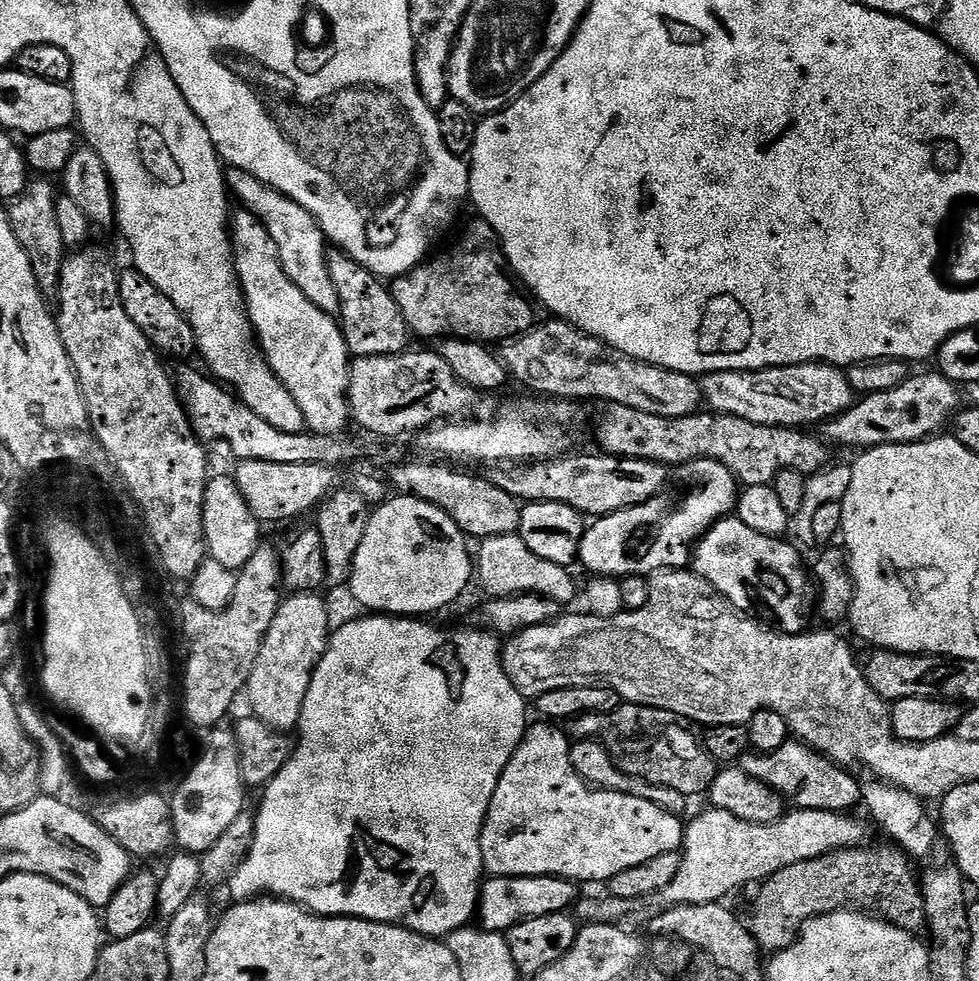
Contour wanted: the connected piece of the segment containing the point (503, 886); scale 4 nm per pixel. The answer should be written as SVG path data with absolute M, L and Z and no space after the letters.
M493 876L483 881L478 901L478 924L486 932L507 934L518 922L542 914L568 912L577 899L577 885L558 876Z

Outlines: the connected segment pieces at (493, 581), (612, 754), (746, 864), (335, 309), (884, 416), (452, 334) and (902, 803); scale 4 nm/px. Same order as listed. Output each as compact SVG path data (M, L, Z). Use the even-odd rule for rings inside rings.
M519 535L481 539L478 546L480 553L475 553L474 556L474 572L478 577L478 584L480 580L481 586L484 587L485 597L542 596L561 606L567 606L575 596L577 599L578 584L576 588L576 580L571 576L571 571L546 562L544 558L538 558L526 546L526 542L520 540Z
M624 702L603 714L575 716L567 721L566 728L577 741L591 738L598 742L622 775L642 784L669 788L685 798L703 797L718 771L716 760L710 758L698 736L691 732L693 729L666 710Z
M717 808L707 810L701 816L687 821L684 830L684 846L679 853L680 869L676 877L662 889L664 904L715 904L723 901L723 896L731 894L735 888L743 884L755 885L786 866L794 866L798 862L819 860L821 856L839 850L845 846L855 845L864 836L864 828L855 820L855 815L839 812L822 812L820 810L792 810L775 820L772 824L755 824L742 818L734 818L734 814L722 812Z
M229 167L226 172L226 187L233 197L241 200L243 207L251 214L257 216L262 226L270 234L270 238L276 247L276 257L284 273L318 306L318 310L329 314L339 313L338 290L334 282L330 282L330 270L328 269L329 249L324 248L326 237L318 222L298 202L294 202L289 196L276 192L267 182L254 178L242 170Z
M931 371L925 376L909 375L902 386L886 390L886 394L857 399L852 407L823 425L823 439L844 448L867 450L883 444L917 444L920 440L935 437L943 429L940 427L947 420L949 423L950 417L961 407L961 389L939 371Z
M476 222L476 225L449 252L435 256L425 259L420 267L405 272L403 276L395 277L390 284L392 300L398 306L413 337L421 336L422 339L433 340L433 342L455 338L473 340L485 346L496 346L499 340L512 342L517 336L523 336L524 333L532 331L537 323L536 312L532 309L533 301L527 295L524 297L516 293L517 281L513 279L506 267L496 233L487 224Z
M871 782L861 789L861 801L864 807L870 812L873 820L879 828L892 840L900 850L906 853L911 859L926 860L932 856L935 867L943 867L951 859L951 849L944 839L943 831L937 821L928 816L923 801L916 796L903 793L882 782Z

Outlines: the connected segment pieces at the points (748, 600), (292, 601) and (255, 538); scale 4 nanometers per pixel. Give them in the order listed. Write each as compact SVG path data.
M725 518L695 545L694 571L735 611L757 617L769 616L779 631L799 634L806 628L804 603L808 600L808 592L810 596L810 576L795 546L786 541L758 534L758 530L750 530L750 526L738 518Z
M292 594L281 599L246 685L251 715L275 732L293 731L300 723L312 675L328 649L329 639L328 612L316 594Z
M215 475L209 479L204 492L203 530L205 549L212 560L232 571L240 571L261 543L260 529L261 523L249 510L233 477Z

